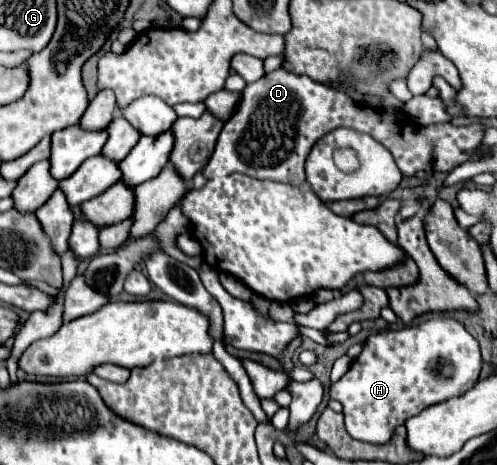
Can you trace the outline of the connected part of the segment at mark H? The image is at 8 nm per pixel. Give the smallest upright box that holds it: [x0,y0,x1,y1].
[329,317,481,445]

